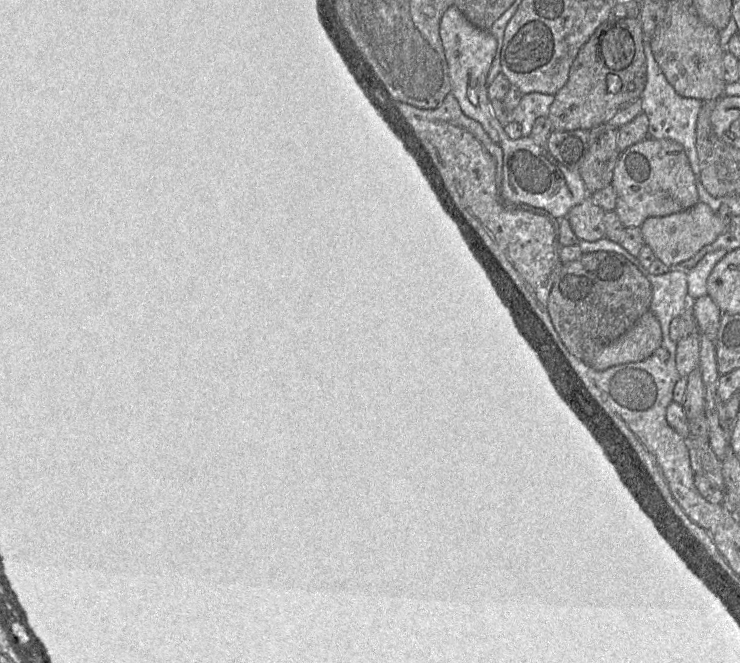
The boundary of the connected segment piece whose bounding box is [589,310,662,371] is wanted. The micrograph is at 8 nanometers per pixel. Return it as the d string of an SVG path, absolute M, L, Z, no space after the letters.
M648 310L617 340L606 346L589 364L596 370L639 362L661 347L662 331L658 319Z

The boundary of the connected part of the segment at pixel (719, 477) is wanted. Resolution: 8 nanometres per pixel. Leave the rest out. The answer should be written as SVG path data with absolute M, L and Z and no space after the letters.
M690 435L687 439L687 448L694 473L705 476L714 485L724 490L722 461L713 452L709 439Z

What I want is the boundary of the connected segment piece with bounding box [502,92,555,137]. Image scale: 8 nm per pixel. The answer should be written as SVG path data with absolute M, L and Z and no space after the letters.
M532 92L523 94L518 106L507 114L502 125L517 122L521 126L522 136L531 134L533 124L538 117L548 116L550 105L555 95Z

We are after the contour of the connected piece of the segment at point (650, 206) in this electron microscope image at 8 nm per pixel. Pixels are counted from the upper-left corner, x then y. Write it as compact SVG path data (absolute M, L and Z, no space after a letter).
M646 137L622 151L611 186L616 192L615 212L625 228L640 227L648 217L667 216L699 202L695 175L684 148L669 138Z

